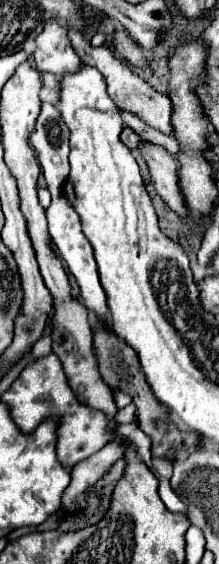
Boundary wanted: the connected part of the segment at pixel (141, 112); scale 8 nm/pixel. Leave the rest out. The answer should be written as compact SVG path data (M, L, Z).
M70 31L70 41L72 41L76 53L80 55L82 63L96 67L104 75L104 79L108 83L108 93L110 93L112 101L122 111L128 111L128 113L136 115L138 119L146 121L150 127L154 127L154 129L158 129L158 131L162 131L166 135L174 133L174 127L172 127L172 111L174 111L174 107L172 107L172 101L166 95L154 91L146 81L142 81L138 75L134 75L122 61L118 61L114 57L114 53L108 47L92 47L90 41L86 41L78 31Z

